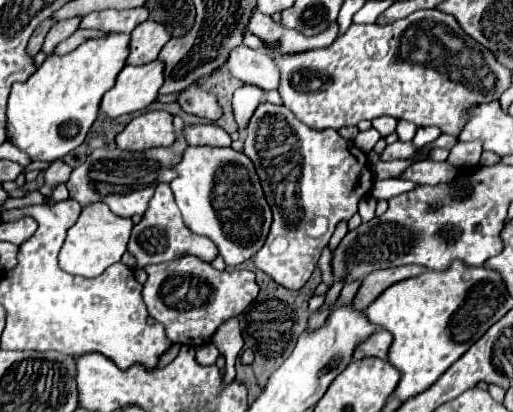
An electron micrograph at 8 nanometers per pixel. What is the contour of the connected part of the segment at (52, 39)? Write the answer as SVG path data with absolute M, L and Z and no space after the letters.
M76 16L76 18L68 18L68 20L60 20L60 22L56 22L54 26L52 26L52 30L48 32L48 36L46 36L46 42L44 42L44 46L42 46L42 50L46 52L46 56L50 56L52 52L54 52L54 46L60 42L60 40L64 40L64 38L68 38L70 34L74 34L76 30L78 30L78 26L80 26L80 16Z

